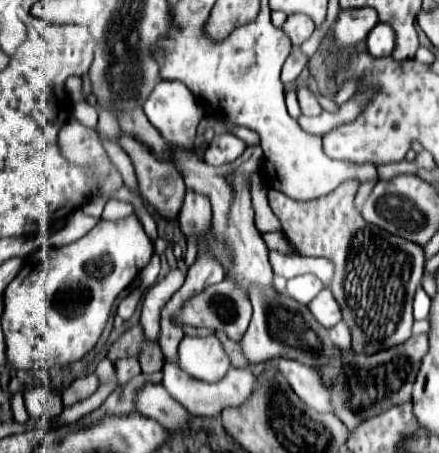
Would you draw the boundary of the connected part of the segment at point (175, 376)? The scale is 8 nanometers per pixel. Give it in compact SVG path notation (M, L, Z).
M164 361L162 367L162 385L166 387L166 391L184 407L188 409L192 415L206 415L206 417L214 417L218 415L226 405L242 405L242 401L246 401L246 397L252 393L254 389L254 375L252 371L246 369L230 369L226 373L226 377L218 383L204 383L198 379L192 379L190 375L182 373L180 369L176 369L174 363Z

